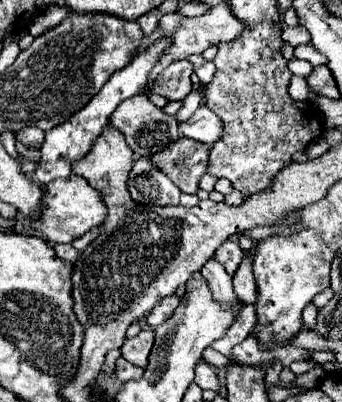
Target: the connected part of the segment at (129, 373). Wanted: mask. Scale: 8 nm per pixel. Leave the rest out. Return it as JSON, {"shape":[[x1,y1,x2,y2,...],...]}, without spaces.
{"shape":[[117,358,117,362,115,362,115,374,117,374,117,378,121,382,129,382,129,380,137,380,139,376,143,376,143,368,133,366,125,358]]}

